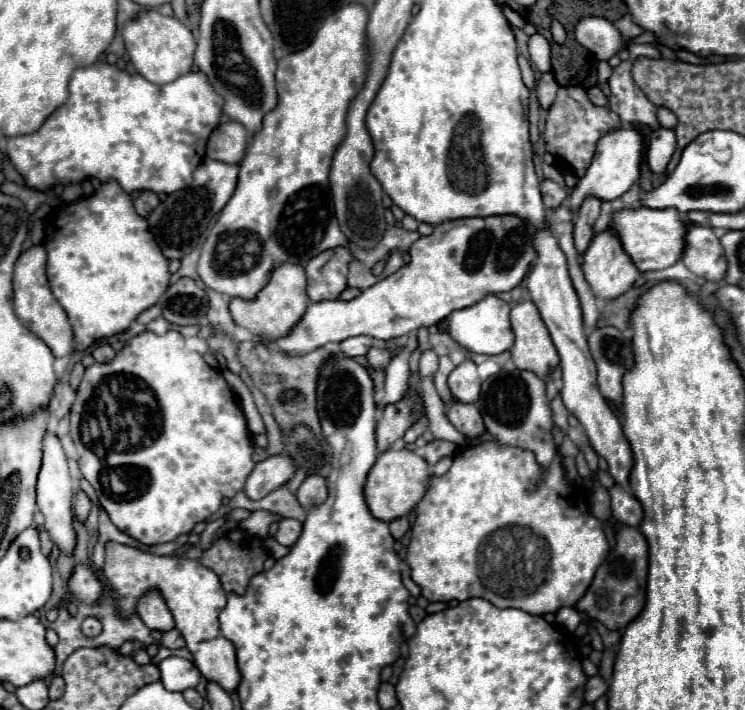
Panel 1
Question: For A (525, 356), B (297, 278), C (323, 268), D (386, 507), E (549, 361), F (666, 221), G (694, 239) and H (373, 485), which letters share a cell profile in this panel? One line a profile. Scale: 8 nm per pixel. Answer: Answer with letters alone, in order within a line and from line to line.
A E
B
C
D H
F
G

